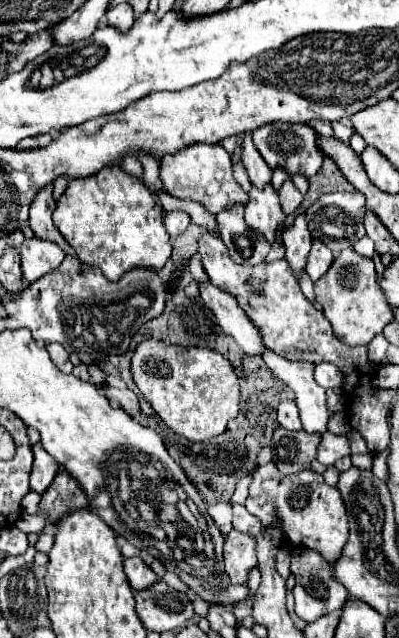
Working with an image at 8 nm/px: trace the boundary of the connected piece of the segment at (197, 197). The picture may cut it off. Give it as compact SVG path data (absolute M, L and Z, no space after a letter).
M197 143L175 155L165 155L161 159L161 181L173 197L197 201L213 215L229 209L231 205L247 205L247 193L233 177L231 155L221 145Z

